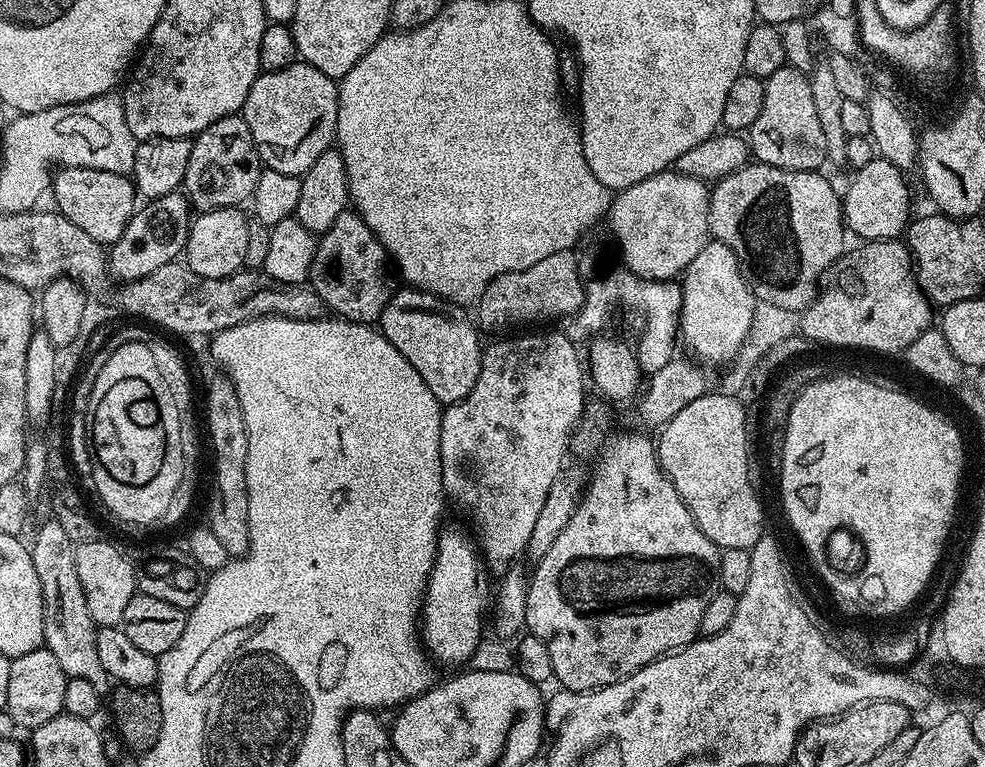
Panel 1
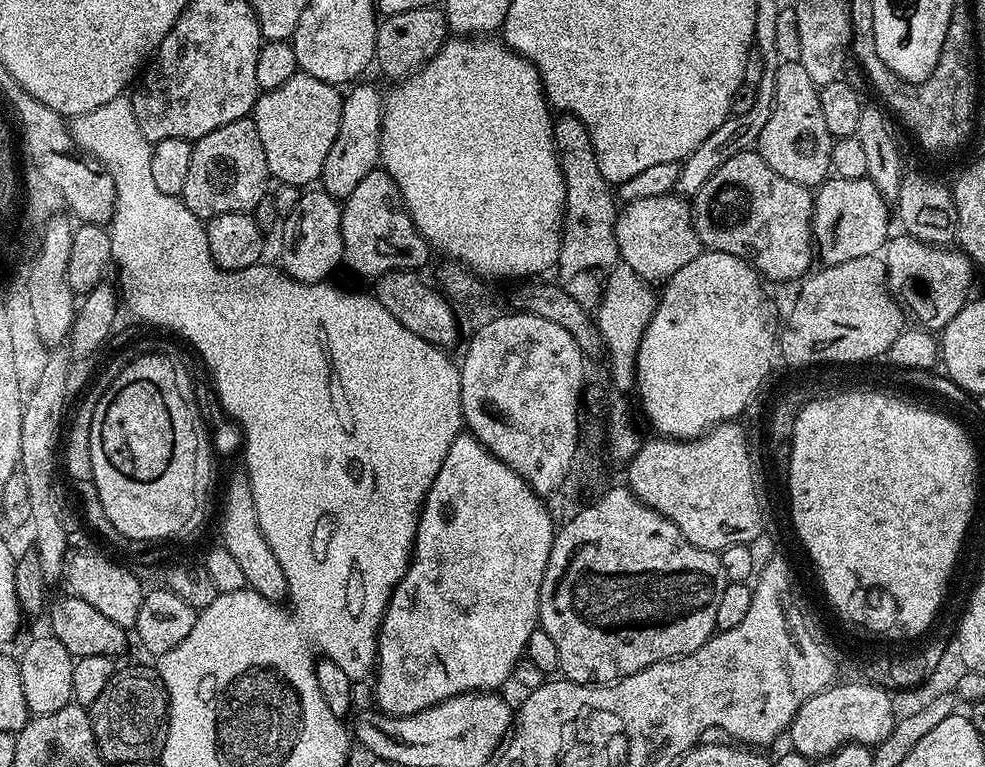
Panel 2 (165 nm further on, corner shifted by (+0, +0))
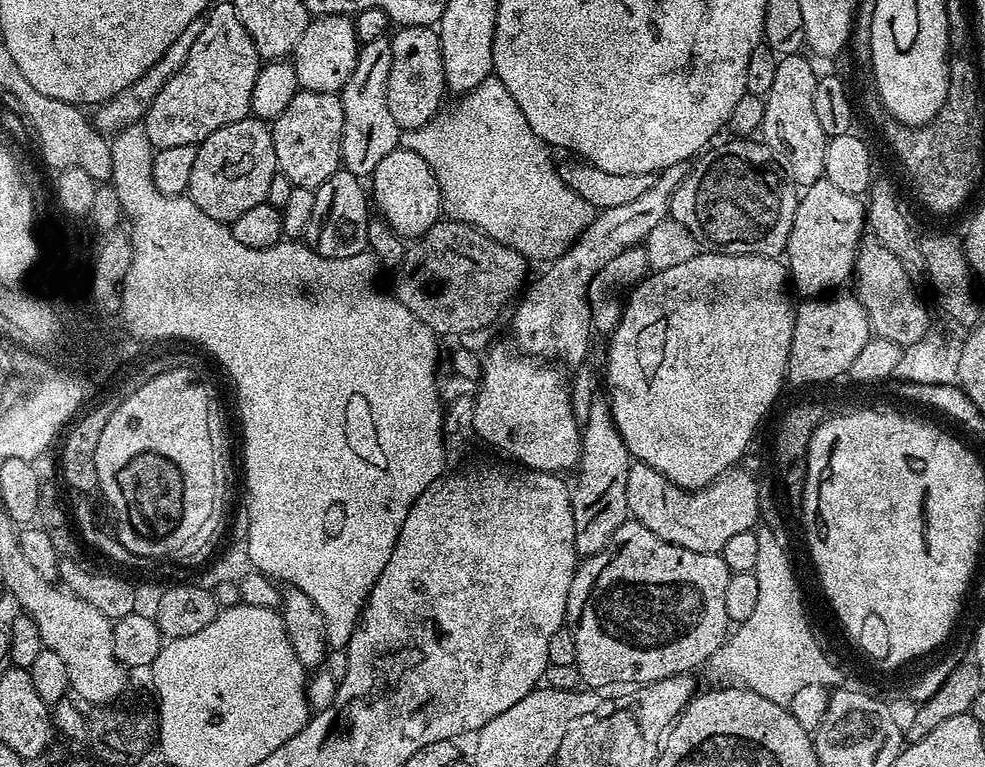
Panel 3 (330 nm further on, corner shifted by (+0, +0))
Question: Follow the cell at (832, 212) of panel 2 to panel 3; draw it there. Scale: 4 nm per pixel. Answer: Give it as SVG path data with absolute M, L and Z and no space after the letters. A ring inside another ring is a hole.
M820 179L807 185L796 201L796 213L790 230L790 238L786 249L786 272L791 283L801 292L801 297L816 298L821 294L831 293L839 284L849 283L856 266L856 253L861 243L860 235L866 232L866 208L861 197L846 194L846 190L838 190L834 182Z

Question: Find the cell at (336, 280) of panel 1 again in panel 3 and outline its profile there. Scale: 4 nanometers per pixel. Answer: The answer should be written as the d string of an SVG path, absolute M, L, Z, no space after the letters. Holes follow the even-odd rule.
M403 146L396 147L386 154L382 162L372 171L370 177L370 200L384 221L402 238L415 238L426 234L430 226L441 219L442 205L440 187L436 184L436 176L432 167L418 154L414 154Z

